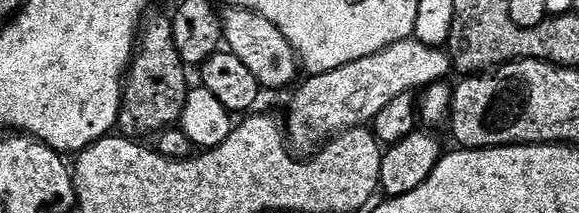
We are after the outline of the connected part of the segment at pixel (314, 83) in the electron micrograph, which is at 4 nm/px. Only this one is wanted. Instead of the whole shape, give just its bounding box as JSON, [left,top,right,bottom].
[286,40,453,156]

